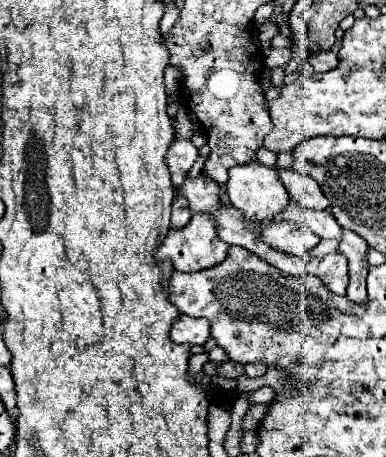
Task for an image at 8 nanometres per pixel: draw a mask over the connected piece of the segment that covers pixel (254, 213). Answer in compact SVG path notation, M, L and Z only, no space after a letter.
M257 161L249 163L247 167L231 167L229 181L227 181L227 197L231 205L243 213L245 221L271 221L275 213L281 213L283 207L289 203L289 193L283 187L275 167L263 167Z

